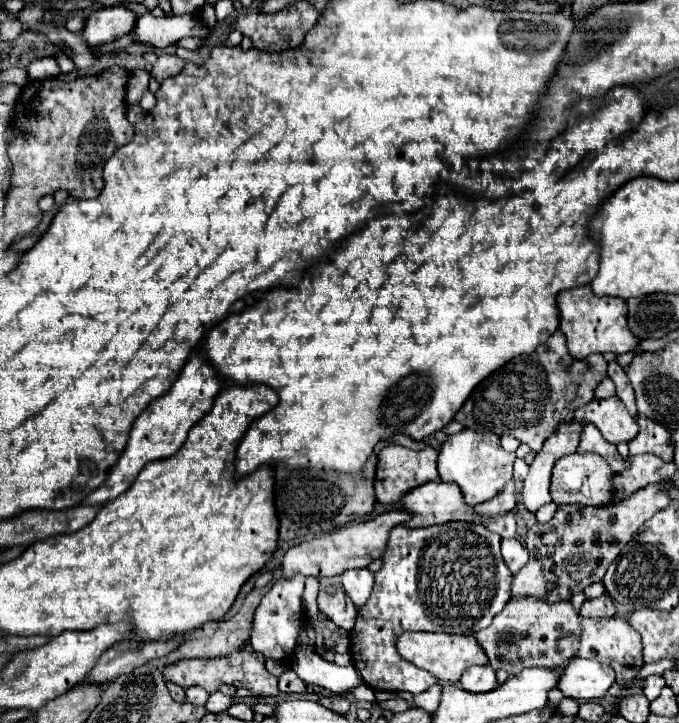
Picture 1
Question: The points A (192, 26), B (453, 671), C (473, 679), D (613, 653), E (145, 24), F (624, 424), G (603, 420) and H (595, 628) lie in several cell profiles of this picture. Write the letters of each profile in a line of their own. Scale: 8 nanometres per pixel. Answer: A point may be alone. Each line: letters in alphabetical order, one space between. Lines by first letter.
A E
B
C
D H
F G

